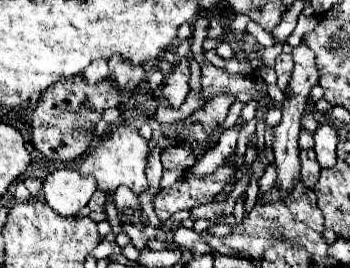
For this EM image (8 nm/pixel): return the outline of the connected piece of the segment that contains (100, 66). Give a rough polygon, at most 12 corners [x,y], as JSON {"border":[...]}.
{"border":[[106,59],[92,61],[84,71],[86,81],[96,83],[108,77]]}

